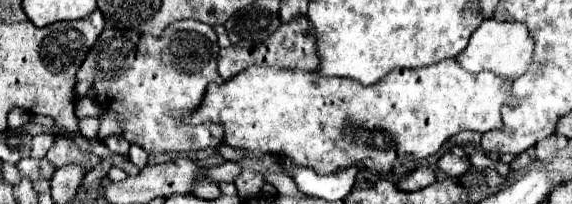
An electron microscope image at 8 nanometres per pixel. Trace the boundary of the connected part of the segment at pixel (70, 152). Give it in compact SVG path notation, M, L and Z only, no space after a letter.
M61 137L45 155L45 159L53 165L53 167L65 167L65 165L81 165L83 169L91 171L99 161L93 155L83 155L75 145L71 145L69 139Z

